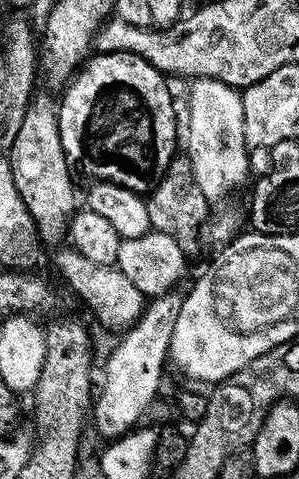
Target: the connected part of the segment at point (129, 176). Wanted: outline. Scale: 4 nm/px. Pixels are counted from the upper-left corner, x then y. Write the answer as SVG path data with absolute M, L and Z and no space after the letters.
M112 52L100 53L104 60L99 60L96 55L87 61L72 77L70 83L63 89L64 97L58 105L58 127L60 137L62 138L62 146L64 147L64 156L69 160L71 165L76 166L80 163L80 168L91 179L96 182L107 182L109 184L117 184L120 188L125 188L137 194L147 194L156 187L159 180L166 174L166 170L170 166L170 162L178 155L176 148L176 108L172 105L172 92L168 89L169 81L166 76L155 69L148 61L144 61L142 57L135 56L133 53Z

